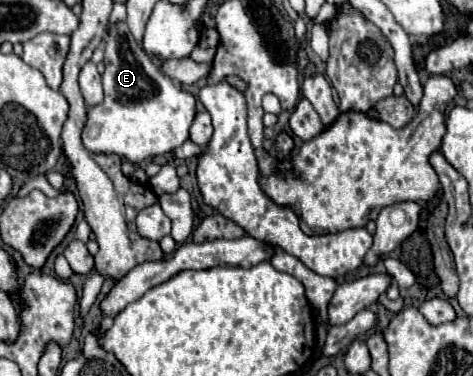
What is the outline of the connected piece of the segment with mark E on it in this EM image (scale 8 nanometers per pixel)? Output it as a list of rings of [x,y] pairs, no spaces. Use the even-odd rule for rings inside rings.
[[[125,21],[109,25],[103,43],[105,101],[87,109],[83,145],[93,153],[115,153],[131,163],[167,155],[181,147],[189,139],[191,119],[195,119],[195,97],[159,71],[153,59],[137,45]]]

